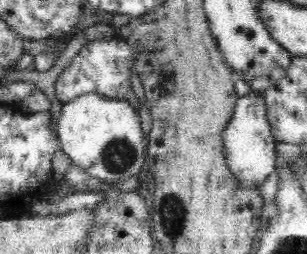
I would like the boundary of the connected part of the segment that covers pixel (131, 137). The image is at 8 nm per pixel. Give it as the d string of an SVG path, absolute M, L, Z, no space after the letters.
M86 93L62 107L57 122L59 147L71 159L71 163L86 169L90 176L117 184L123 179L141 173L147 156L140 117L124 99L103 97L98 93Z

